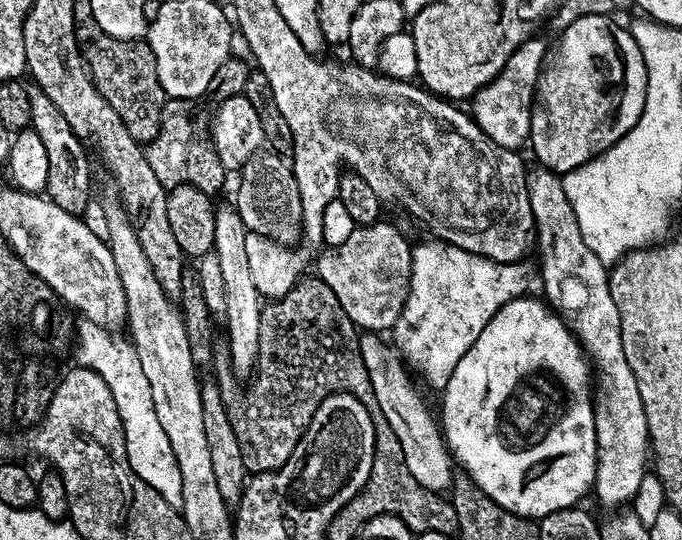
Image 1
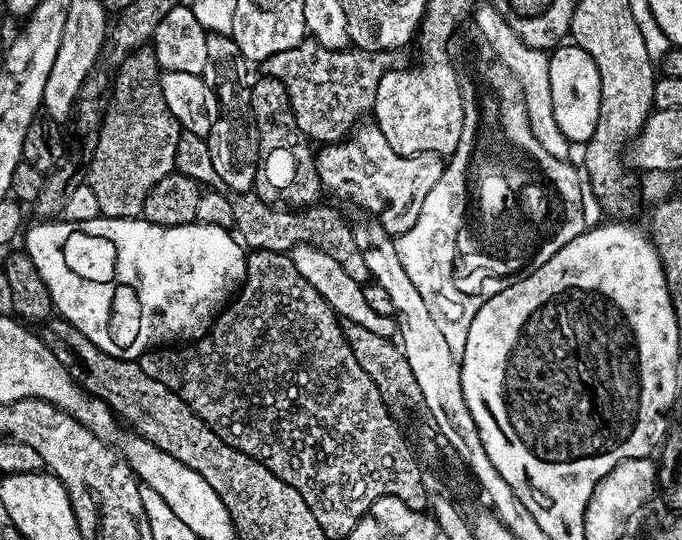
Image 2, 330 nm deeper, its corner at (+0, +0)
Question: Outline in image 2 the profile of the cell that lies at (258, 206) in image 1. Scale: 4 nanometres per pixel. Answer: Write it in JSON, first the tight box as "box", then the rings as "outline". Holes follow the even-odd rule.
{"box":[206,80,260,193],"outline":[[[218,80],[214,91],[220,102],[220,117],[208,132],[206,143],[210,162],[216,171],[216,179],[224,183],[229,193],[251,193],[258,180],[260,151],[258,130],[252,117],[252,97],[240,80]]]}

